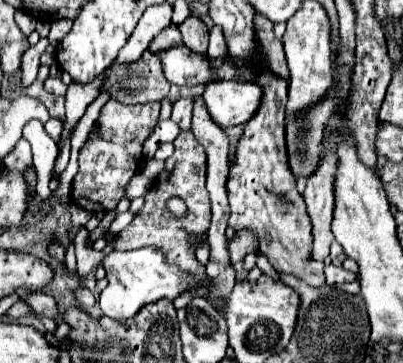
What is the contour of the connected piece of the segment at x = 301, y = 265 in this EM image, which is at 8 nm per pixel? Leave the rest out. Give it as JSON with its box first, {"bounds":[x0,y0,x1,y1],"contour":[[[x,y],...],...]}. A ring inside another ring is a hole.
{"bounds":[227,71,323,285],"contour":[[[263,71],[257,77],[263,87],[261,107],[247,123],[243,137],[237,145],[235,165],[231,165],[231,175],[227,181],[229,195],[229,227],[253,229],[259,233],[259,253],[267,255],[269,263],[279,273],[291,273],[311,285],[323,285],[323,263],[309,259],[311,253],[311,221],[303,203],[303,197],[295,189],[295,177],[287,167],[283,119],[287,103],[287,81],[273,77]]]}

